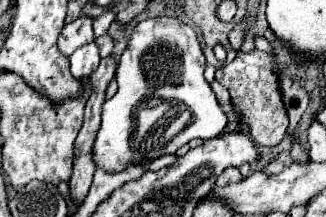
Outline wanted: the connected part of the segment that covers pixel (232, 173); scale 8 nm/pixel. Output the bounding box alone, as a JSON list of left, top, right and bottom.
[216,168,240,186]

